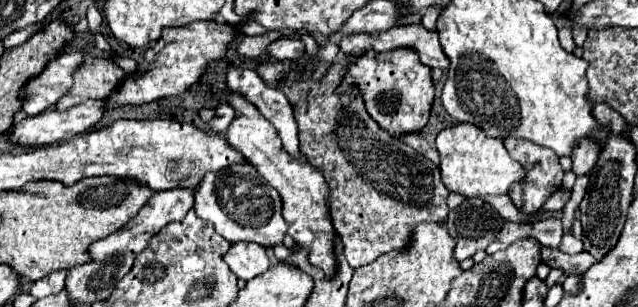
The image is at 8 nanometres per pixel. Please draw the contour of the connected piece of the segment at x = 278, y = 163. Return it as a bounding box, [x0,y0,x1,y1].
[225,90,337,278]

